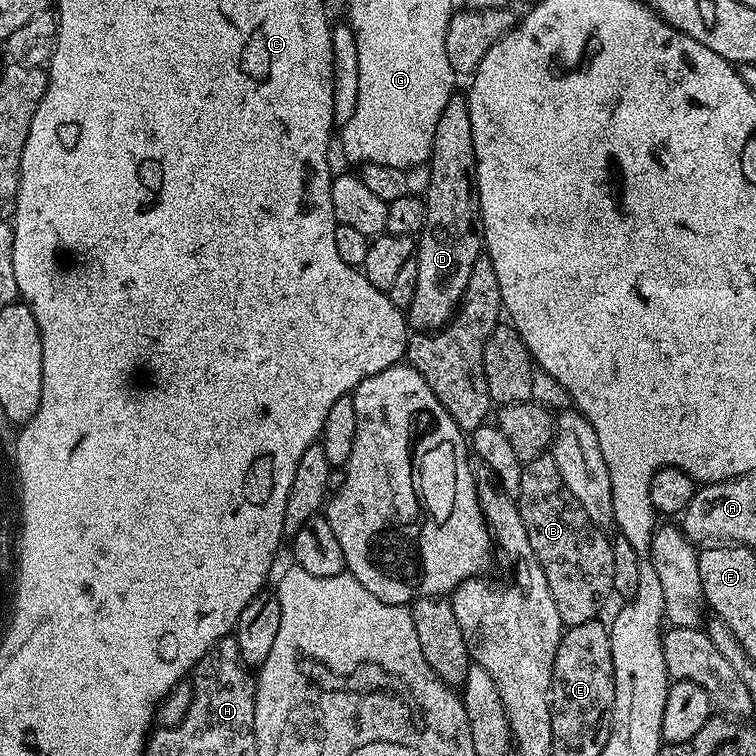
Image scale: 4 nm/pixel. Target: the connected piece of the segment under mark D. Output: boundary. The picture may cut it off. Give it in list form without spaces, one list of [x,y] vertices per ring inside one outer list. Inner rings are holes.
[[[453,94],[446,110],[442,110],[438,126],[434,126],[432,155],[426,171],[426,222],[414,248],[414,258],[418,262],[418,286],[414,290],[414,302],[410,302],[406,309],[406,320],[416,330],[440,330],[459,308],[466,282],[470,282],[470,270],[474,270],[474,262],[482,255],[480,197],[474,183],[476,155],[467,95]]]

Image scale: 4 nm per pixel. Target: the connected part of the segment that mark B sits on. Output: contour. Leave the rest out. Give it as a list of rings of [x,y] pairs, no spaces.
[[[551,454],[534,458],[522,470],[522,486],[518,497],[520,517],[526,526],[526,534],[530,538],[530,550],[534,550],[537,562],[542,566],[542,574],[546,574],[546,586],[550,586],[550,594],[554,598],[554,606],[558,606],[558,618],[565,629],[582,626],[582,622],[590,622],[601,614],[600,607],[613,595],[614,582],[614,550],[611,539],[603,536],[601,529],[578,506],[578,498],[566,490],[566,482],[562,482],[562,474],[558,474],[558,466]]]

